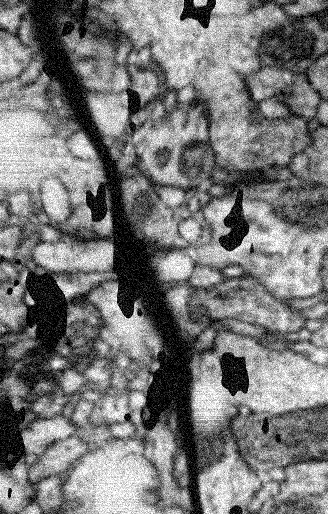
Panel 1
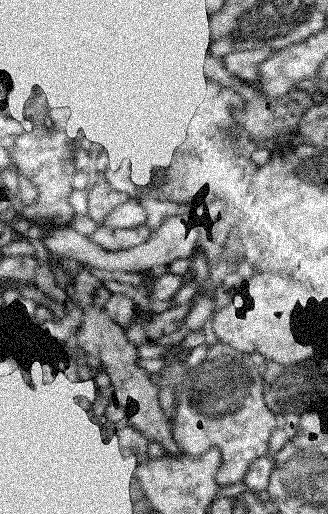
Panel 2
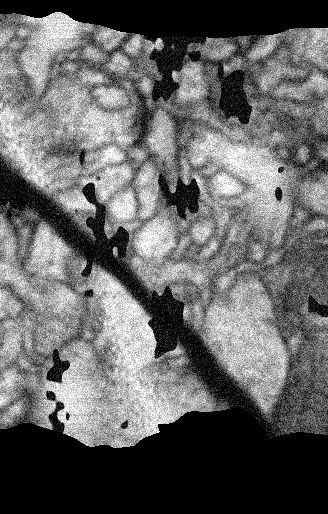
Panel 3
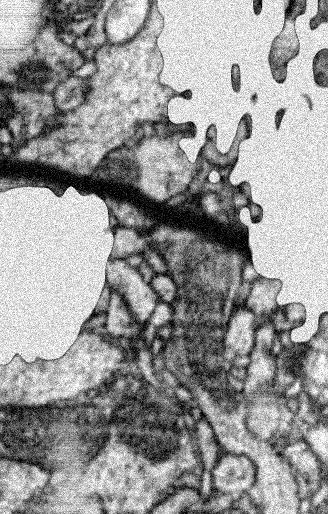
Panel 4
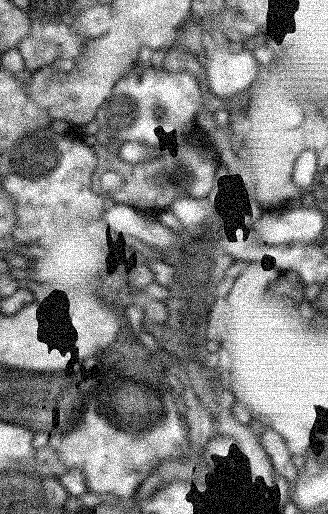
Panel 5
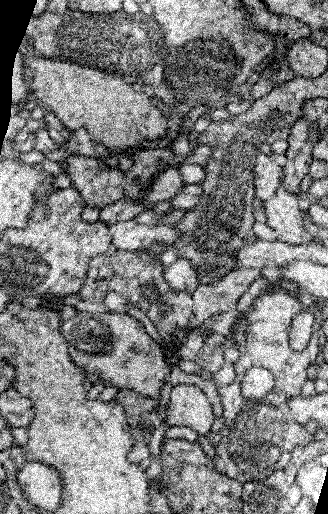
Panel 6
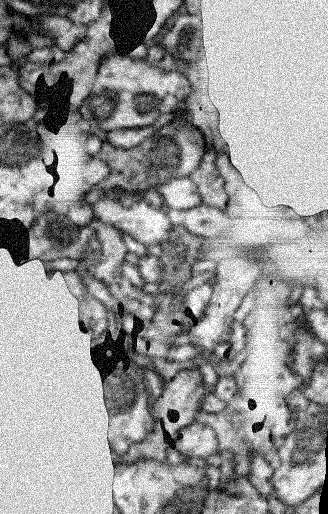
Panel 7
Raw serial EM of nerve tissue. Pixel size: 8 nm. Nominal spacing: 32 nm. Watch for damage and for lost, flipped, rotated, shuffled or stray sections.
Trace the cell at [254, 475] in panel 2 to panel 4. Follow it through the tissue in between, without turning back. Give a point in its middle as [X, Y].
[92, 509]

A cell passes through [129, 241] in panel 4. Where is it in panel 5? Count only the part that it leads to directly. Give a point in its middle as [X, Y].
[124, 220]

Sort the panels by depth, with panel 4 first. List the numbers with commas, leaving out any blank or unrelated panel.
4, 6, 5, 1, 7, 3, 2

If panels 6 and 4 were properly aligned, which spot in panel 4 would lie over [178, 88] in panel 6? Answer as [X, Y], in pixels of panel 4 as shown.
[129, 394]

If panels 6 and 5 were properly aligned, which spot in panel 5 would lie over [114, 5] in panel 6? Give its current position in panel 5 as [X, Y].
[24, 438]

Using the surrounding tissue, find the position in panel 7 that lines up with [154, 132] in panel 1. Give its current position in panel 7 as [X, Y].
[164, 80]

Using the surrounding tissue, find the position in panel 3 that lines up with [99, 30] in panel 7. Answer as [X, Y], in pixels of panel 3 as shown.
[1, 275]

